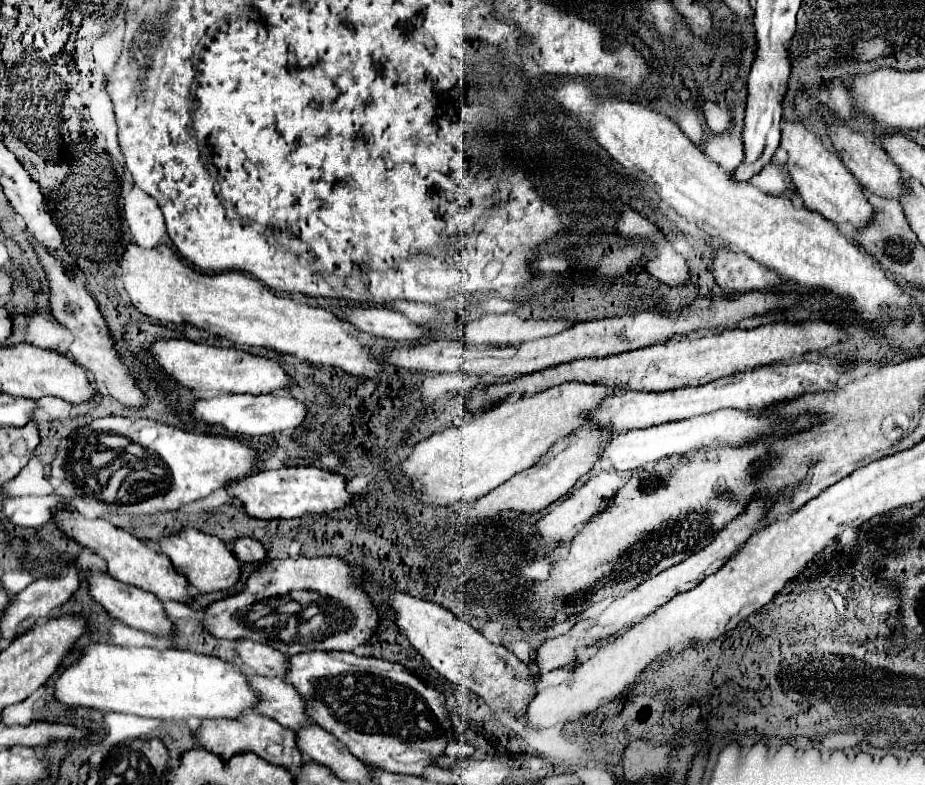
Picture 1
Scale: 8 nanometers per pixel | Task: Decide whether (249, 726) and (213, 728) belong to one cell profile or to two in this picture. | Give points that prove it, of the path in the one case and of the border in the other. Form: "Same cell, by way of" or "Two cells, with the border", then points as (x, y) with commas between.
Same cell, by way of (229, 732)

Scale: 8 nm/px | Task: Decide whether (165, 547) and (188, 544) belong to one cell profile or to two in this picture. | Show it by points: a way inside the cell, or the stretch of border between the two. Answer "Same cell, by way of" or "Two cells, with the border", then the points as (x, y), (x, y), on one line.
Same cell, by way of (176, 552)

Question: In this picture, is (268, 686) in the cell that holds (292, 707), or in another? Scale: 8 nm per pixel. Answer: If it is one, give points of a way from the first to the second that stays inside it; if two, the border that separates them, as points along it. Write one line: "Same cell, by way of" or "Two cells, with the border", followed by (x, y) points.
Same cell, by way of (281, 696)

